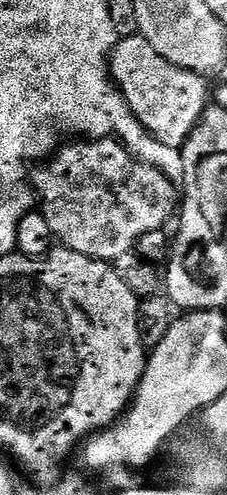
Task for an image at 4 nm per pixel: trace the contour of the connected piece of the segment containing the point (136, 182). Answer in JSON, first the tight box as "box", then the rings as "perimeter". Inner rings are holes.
{"box":[39,138,179,261],"perimeter":[[[116,138],[66,142],[48,163],[49,172],[41,179],[41,191],[39,187],[39,210],[47,217],[54,240],[75,253],[116,261],[130,254],[145,233],[164,228],[172,215],[174,218],[179,203],[178,188],[177,191],[173,188],[176,187],[174,180],[168,179],[158,167],[142,163]]]}

